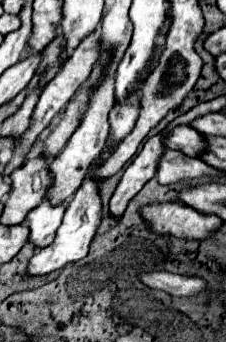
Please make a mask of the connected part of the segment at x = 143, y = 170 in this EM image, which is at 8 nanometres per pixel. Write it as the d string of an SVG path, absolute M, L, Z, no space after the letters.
M162 135L150 137L144 143L144 147L140 149L140 153L132 159L132 163L126 167L114 195L110 197L110 203L108 203L110 215L114 219L120 219L128 201L156 175L156 165L158 165L158 159L162 157L162 153L164 153Z

